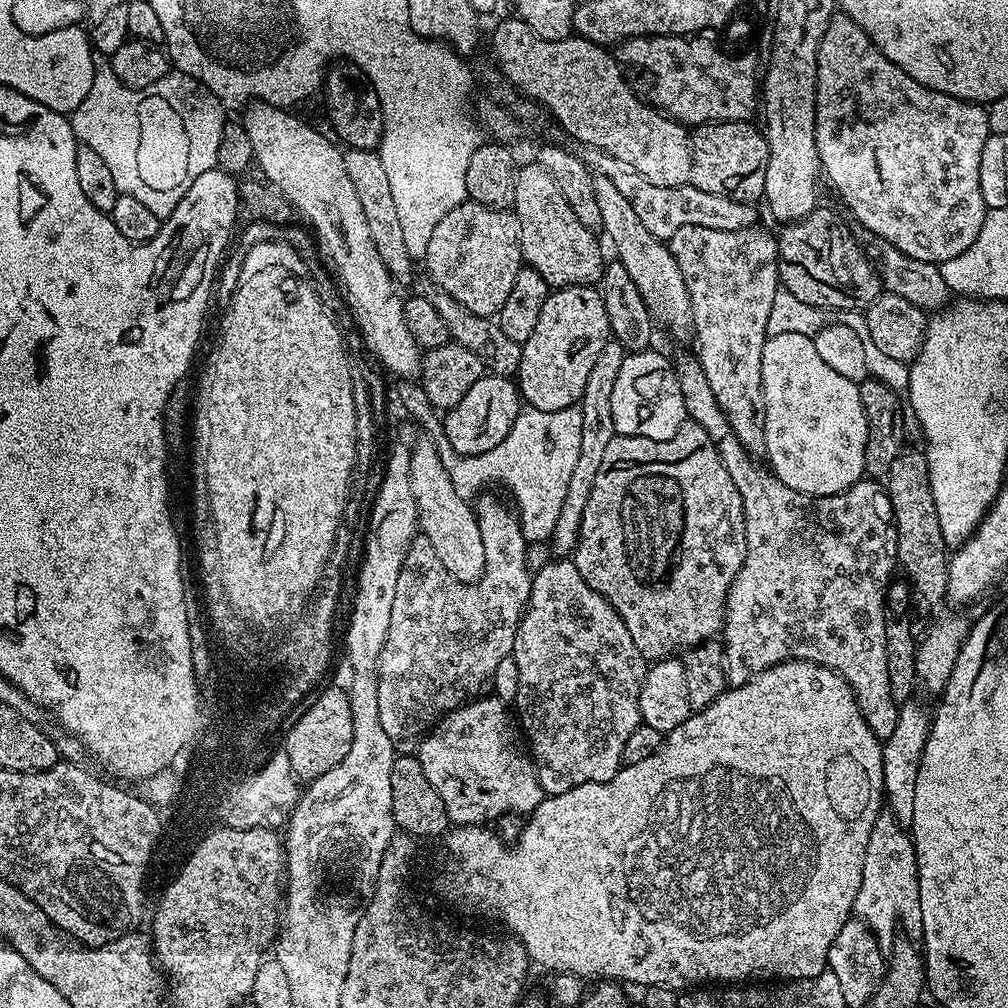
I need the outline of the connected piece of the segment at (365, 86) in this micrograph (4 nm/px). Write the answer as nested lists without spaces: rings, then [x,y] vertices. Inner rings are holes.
[[[351,62],[333,63],[324,77],[323,96],[324,104],[328,107],[328,120],[336,131],[335,139],[341,145],[358,150],[379,149],[384,129],[384,115],[380,99],[377,98],[376,91],[368,83],[361,68]]]

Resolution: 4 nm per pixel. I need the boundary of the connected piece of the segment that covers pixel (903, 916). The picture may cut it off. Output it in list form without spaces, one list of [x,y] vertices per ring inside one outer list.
[[[881,810],[874,822],[874,830],[870,830],[866,859],[862,862],[862,886],[858,886],[858,898],[854,898],[852,911],[876,935],[884,950],[891,949],[900,920],[909,920],[912,926],[920,923],[916,847],[912,844],[909,829],[891,811]]]

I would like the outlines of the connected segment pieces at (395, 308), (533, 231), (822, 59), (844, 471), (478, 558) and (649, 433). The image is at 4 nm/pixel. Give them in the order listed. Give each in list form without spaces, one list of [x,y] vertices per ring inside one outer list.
[[[252,102],[243,112],[242,123],[250,138],[255,167],[260,167],[263,179],[278,186],[293,209],[312,223],[319,251],[343,293],[367,351],[394,375],[415,377],[420,370],[422,349],[404,321],[404,300],[395,292],[393,278],[382,266],[382,258],[378,258],[378,249],[370,239],[358,194],[346,174],[344,152],[287,107]]]
[[[529,162],[525,168],[523,165],[517,171],[514,202],[520,227],[523,263],[538,270],[538,274],[542,274],[542,278],[548,283],[549,289],[575,284],[599,285],[604,276],[606,257],[596,241],[597,233],[578,222],[574,210],[570,210],[570,202],[566,202],[562,190],[558,190],[558,182],[554,182],[554,178],[550,178],[550,174],[546,174],[540,164]]]
[[[843,14],[833,15],[826,26],[826,34],[822,34],[822,42],[818,46],[818,78],[816,79],[816,145],[823,175],[832,183],[832,188],[844,199],[846,207],[852,211],[851,219],[861,224],[864,232],[878,234],[878,238],[886,238],[902,254],[910,258],[918,258],[922,262],[941,265],[950,258],[958,258],[962,250],[969,248],[978,238],[978,230],[982,230],[984,221],[984,199],[978,182],[978,166],[982,166],[982,146],[986,146],[986,138],[990,134],[988,128],[988,108],[983,104],[972,104],[969,100],[959,100],[950,94],[942,94],[938,90],[930,90],[922,86],[910,74],[906,74],[886,54],[874,46],[874,42],[851,18]]]
[[[786,333],[765,340],[762,386],[766,402],[766,460],[772,475],[790,490],[811,496],[838,494],[861,480],[865,475],[868,423],[866,410],[862,410],[860,386],[850,382],[850,378],[842,378],[821,358],[811,336]]]
[[[431,439],[415,441],[412,444],[412,457],[410,458],[410,490],[414,494],[416,503],[416,519],[422,535],[430,542],[432,552],[442,562],[449,574],[455,580],[463,584],[474,584],[480,579],[486,566],[486,546],[482,546],[482,530],[476,521],[476,513],[471,503],[465,502],[454,490],[454,484],[450,482],[450,476],[446,474],[446,468],[442,466],[442,458],[438,458],[438,450]]]
[[[652,351],[625,355],[610,394],[610,414],[614,414],[614,426],[619,435],[669,440],[678,434],[686,419],[682,386],[678,386],[673,361]]]

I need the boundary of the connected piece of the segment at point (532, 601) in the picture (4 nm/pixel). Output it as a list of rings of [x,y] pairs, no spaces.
[[[556,558],[545,568],[535,569],[528,604],[524,608],[512,647],[518,662],[518,694],[514,701],[520,715],[522,736],[528,739],[530,755],[536,765],[536,777],[548,796],[566,794],[574,786],[610,782],[620,771],[622,749],[630,734],[641,724],[640,684],[644,681],[646,661],[634,646],[626,622],[578,574],[570,558]]]

